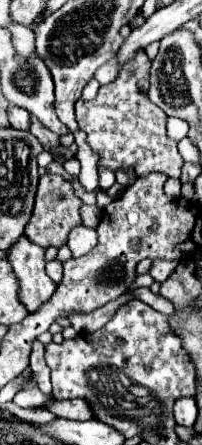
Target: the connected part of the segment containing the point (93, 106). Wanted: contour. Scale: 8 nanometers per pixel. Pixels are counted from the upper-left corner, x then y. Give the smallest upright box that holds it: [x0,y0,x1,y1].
[76,50,182,178]

